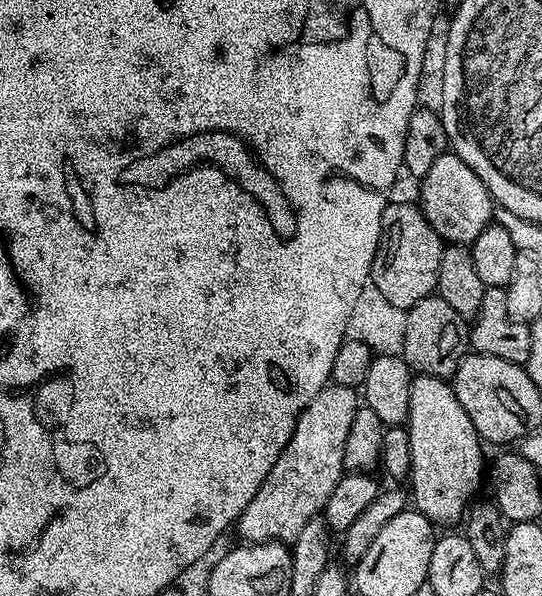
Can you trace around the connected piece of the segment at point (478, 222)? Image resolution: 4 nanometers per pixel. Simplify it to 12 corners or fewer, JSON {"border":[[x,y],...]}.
{"border":[[458,154],[419,178],[441,241],[471,246],[493,224],[490,191]]}

